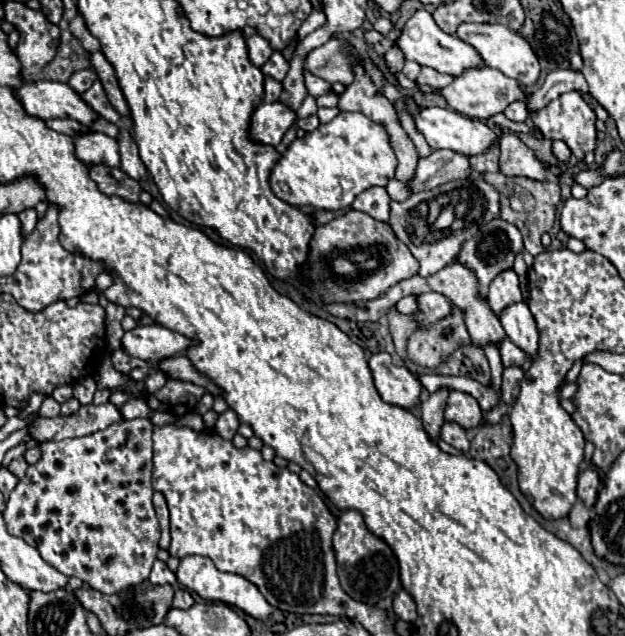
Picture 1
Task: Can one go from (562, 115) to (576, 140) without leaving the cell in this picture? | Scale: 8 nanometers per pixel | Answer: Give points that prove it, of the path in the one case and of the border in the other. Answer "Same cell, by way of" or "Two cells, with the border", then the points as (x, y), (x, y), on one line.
Same cell, by way of (571, 128)

